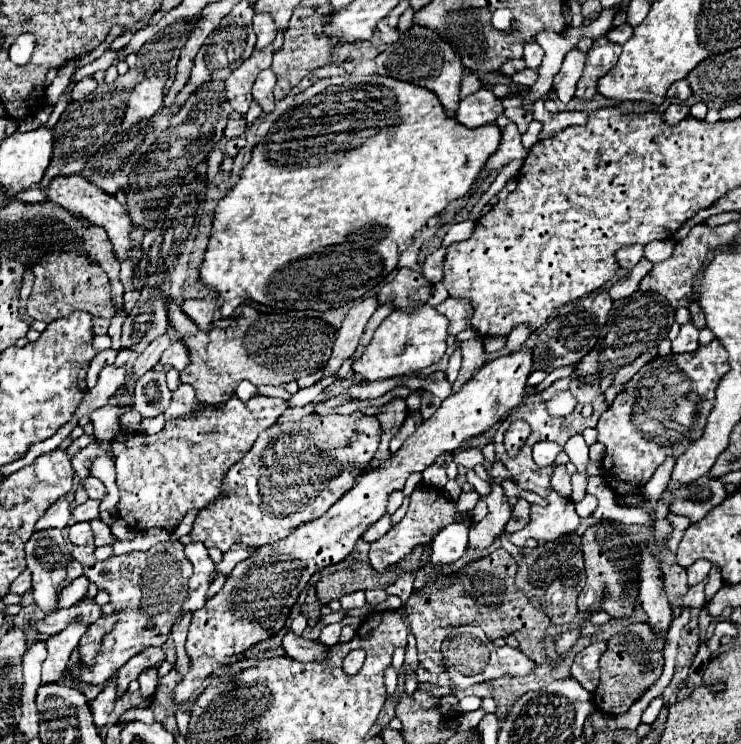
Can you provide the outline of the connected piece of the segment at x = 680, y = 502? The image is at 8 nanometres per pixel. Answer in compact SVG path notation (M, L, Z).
M709 474L689 482L687 486L673 486L673 496L669 500L669 512L691 518L693 522L701 520L709 510L725 500L725 488L719 480L713 480Z

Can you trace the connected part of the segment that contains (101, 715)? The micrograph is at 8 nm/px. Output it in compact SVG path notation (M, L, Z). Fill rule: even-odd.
M111 678L109 684L105 684L103 692L91 702L91 712L93 712L95 724L97 724L99 728L107 724L107 718L109 718L109 714L113 712L115 694L117 694L117 684L115 684L115 678Z

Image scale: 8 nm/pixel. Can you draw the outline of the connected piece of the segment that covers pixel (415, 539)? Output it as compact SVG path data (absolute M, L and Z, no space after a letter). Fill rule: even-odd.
M419 486L419 490L415 490L411 494L411 502L409 502L409 510L407 514L403 516L403 520L393 526L383 538L379 538L377 542L371 544L371 550L369 550L369 564L381 572L393 564L397 564L399 560L403 560L405 556L409 556L417 546L425 546L425 544L431 544L431 540L447 526L447 524L453 524L453 522L459 522L463 520L463 514L457 512L455 508L455 502L445 496L447 492L443 490L437 490L437 488L431 488L431 486Z

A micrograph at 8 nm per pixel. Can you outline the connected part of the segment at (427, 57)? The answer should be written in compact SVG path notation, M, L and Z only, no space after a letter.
M413 26L409 32L401 34L401 38L395 44L387 46L387 50L375 58L375 66L377 66L377 74L381 76L391 76L397 80L417 84L425 90L431 90L443 104L445 112L451 118L455 118L461 102L459 86L461 86L463 66L457 52L453 52L453 48L449 48L449 44L445 44L445 40L437 36L437 32L429 32L429 28Z

